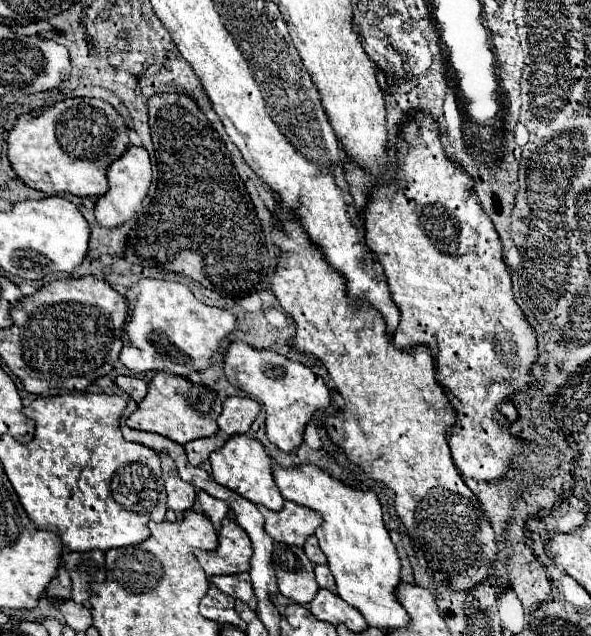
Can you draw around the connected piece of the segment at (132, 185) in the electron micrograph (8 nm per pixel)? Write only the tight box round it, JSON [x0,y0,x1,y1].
[94,147,152,227]

